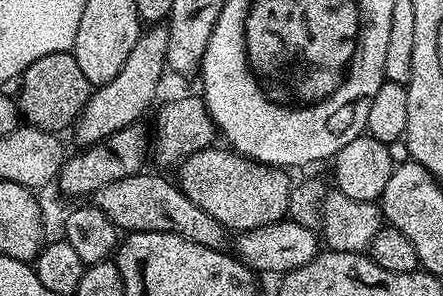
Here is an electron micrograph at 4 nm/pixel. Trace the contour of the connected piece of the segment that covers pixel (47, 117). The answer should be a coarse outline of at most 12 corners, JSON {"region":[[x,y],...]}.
{"region":[[74,52],[18,78],[22,120],[62,134],[93,92]]}

